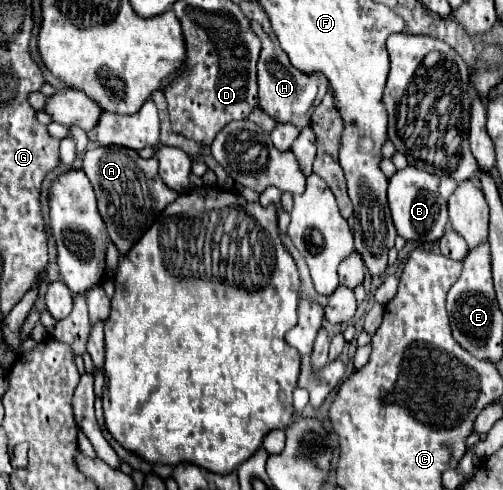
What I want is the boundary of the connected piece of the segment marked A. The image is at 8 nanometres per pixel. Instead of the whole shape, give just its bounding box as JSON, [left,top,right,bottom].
[82,146,178,256]

